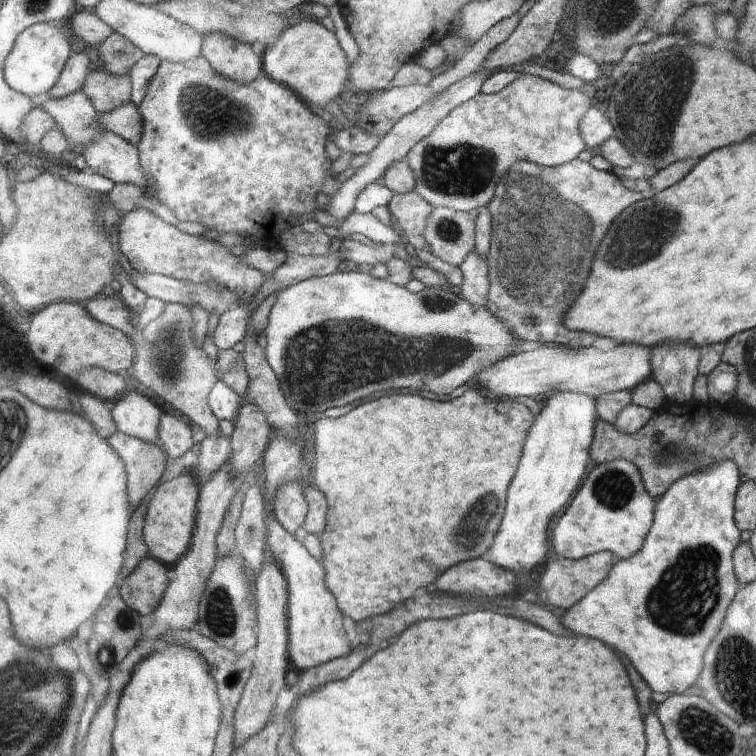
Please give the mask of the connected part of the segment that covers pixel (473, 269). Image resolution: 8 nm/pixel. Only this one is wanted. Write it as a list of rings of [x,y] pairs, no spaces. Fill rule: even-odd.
[[[478,252],[468,254],[459,268],[463,274],[460,292],[464,299],[472,302],[472,306],[486,309],[486,294],[488,294],[488,275],[486,257]]]

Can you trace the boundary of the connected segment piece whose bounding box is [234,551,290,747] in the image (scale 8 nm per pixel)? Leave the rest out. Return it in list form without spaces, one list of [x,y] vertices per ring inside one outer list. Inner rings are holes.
[[[266,552],[264,558],[264,566],[258,572],[255,580],[255,597],[257,600],[256,606],[256,626],[254,634],[256,634],[256,644],[251,652],[254,666],[250,672],[250,678],[244,686],[241,694],[240,702],[234,711],[234,728],[235,739],[234,747],[242,744],[246,738],[254,736],[260,732],[266,722],[270,721],[272,714],[272,706],[276,702],[278,690],[284,688],[284,674],[286,674],[286,654],[288,654],[288,631],[287,609],[290,608],[290,592],[288,591],[287,578],[280,570],[276,558]]]

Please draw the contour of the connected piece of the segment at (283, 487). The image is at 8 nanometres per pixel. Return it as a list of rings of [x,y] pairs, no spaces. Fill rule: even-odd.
[[[298,479],[280,484],[272,502],[272,512],[276,514],[276,522],[292,534],[301,533],[307,515],[303,484],[304,482],[299,482]]]

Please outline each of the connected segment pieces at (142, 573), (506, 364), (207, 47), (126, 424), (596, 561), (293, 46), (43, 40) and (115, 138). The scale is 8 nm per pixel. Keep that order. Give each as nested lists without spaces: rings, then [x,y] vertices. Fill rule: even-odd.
[[[148,556],[124,579],[119,588],[119,595],[132,610],[137,610],[146,617],[161,603],[160,598],[166,590],[166,584],[166,568],[159,560],[152,560],[152,556]]]
[[[618,344],[610,350],[601,350],[594,346],[567,348],[544,345],[536,350],[504,358],[503,361],[480,372],[476,379],[482,392],[490,392],[498,398],[540,398],[548,397],[552,392],[573,392],[596,398],[614,391],[631,391],[646,381],[654,371],[651,365],[651,351],[651,348],[636,344]]]
[[[210,34],[202,42],[202,56],[215,70],[234,82],[249,83],[258,78],[262,62],[252,52],[250,44],[228,38],[224,34]]]
[[[124,390],[124,396],[110,405],[111,415],[118,432],[124,432],[132,438],[140,438],[142,442],[158,444],[160,408],[156,408],[150,400],[136,394],[136,391]]]
[[[608,551],[599,552],[580,560],[555,556],[545,566],[545,572],[540,578],[540,588],[537,591],[538,600],[536,601],[570,610],[577,602],[582,601],[592,589],[600,585],[600,582],[606,580],[618,561],[618,556]]]
[[[299,15],[274,45],[261,51],[265,75],[296,90],[299,98],[304,98],[309,105],[325,108],[332,98],[342,92],[348,80],[348,68],[351,68],[340,45],[336,36],[320,22]]]
[[[38,23],[24,30],[16,40],[14,52],[10,53],[6,60],[6,80],[8,84],[24,92],[28,96],[34,96],[41,100],[50,94],[60,80],[68,61],[71,60],[74,51],[70,43],[71,34],[62,30],[57,23]]]
[[[105,129],[90,146],[85,147],[84,156],[89,171],[108,177],[114,183],[134,182],[134,186],[146,187],[137,147],[118,134]]]

